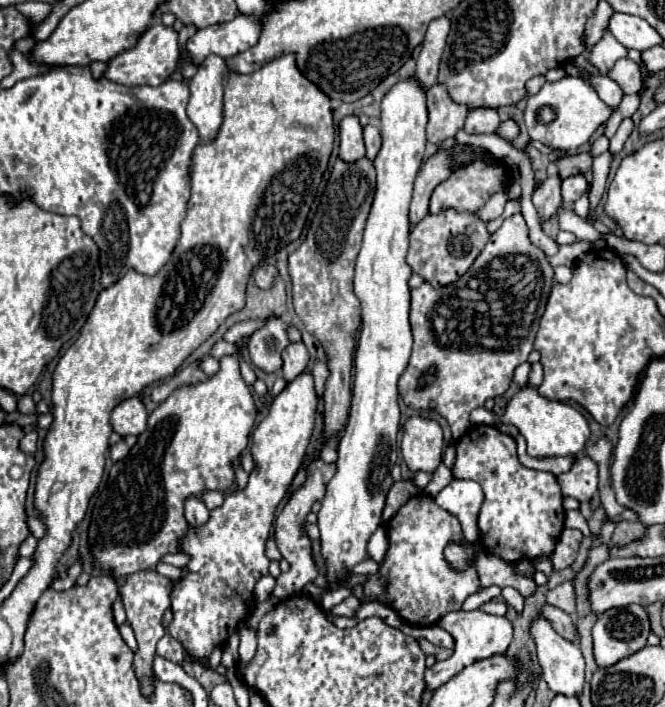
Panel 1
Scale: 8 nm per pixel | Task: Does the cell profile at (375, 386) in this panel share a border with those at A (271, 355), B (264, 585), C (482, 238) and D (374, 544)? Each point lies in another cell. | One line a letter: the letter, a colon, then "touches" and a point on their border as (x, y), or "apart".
A: apart
B: apart
C: touches (407, 251)
D: touches (369, 539)

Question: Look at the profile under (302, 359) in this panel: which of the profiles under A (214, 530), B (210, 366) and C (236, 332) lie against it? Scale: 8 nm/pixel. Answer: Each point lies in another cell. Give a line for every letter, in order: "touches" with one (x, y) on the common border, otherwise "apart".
A: touches (296, 376)
B: apart
C: apart

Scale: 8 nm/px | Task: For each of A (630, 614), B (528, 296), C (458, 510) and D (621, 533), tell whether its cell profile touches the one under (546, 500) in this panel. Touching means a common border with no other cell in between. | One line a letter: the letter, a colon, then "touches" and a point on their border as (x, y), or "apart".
A: apart
B: touches (464, 434)
C: touches (481, 503)
D: apart

